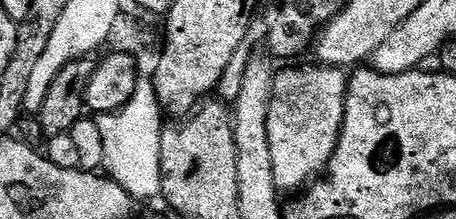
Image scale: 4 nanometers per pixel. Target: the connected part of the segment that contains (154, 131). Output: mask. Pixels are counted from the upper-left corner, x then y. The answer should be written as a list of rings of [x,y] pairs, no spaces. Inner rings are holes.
[[[141,76],[134,87],[133,97],[119,112],[100,113],[96,120],[104,143],[102,169],[111,180],[117,182],[134,201],[158,199],[161,186],[161,134],[165,122],[156,96],[155,83]]]

